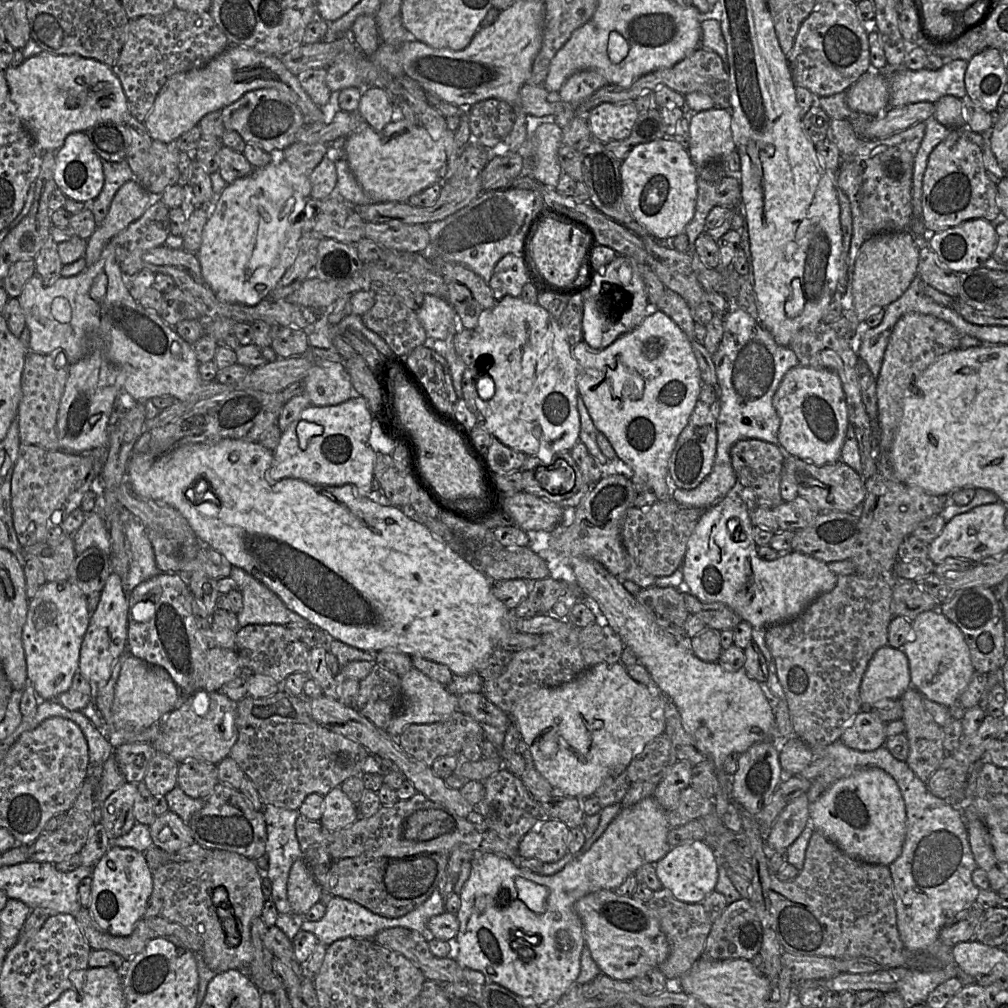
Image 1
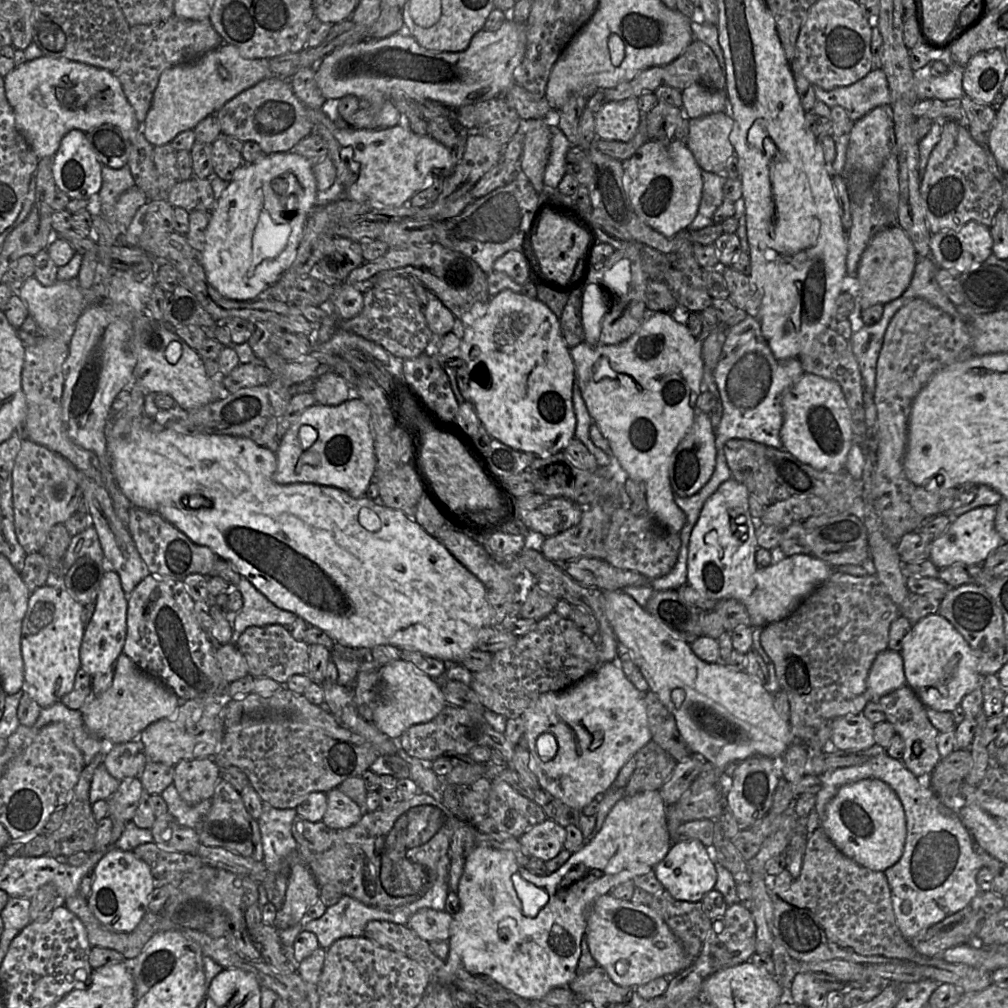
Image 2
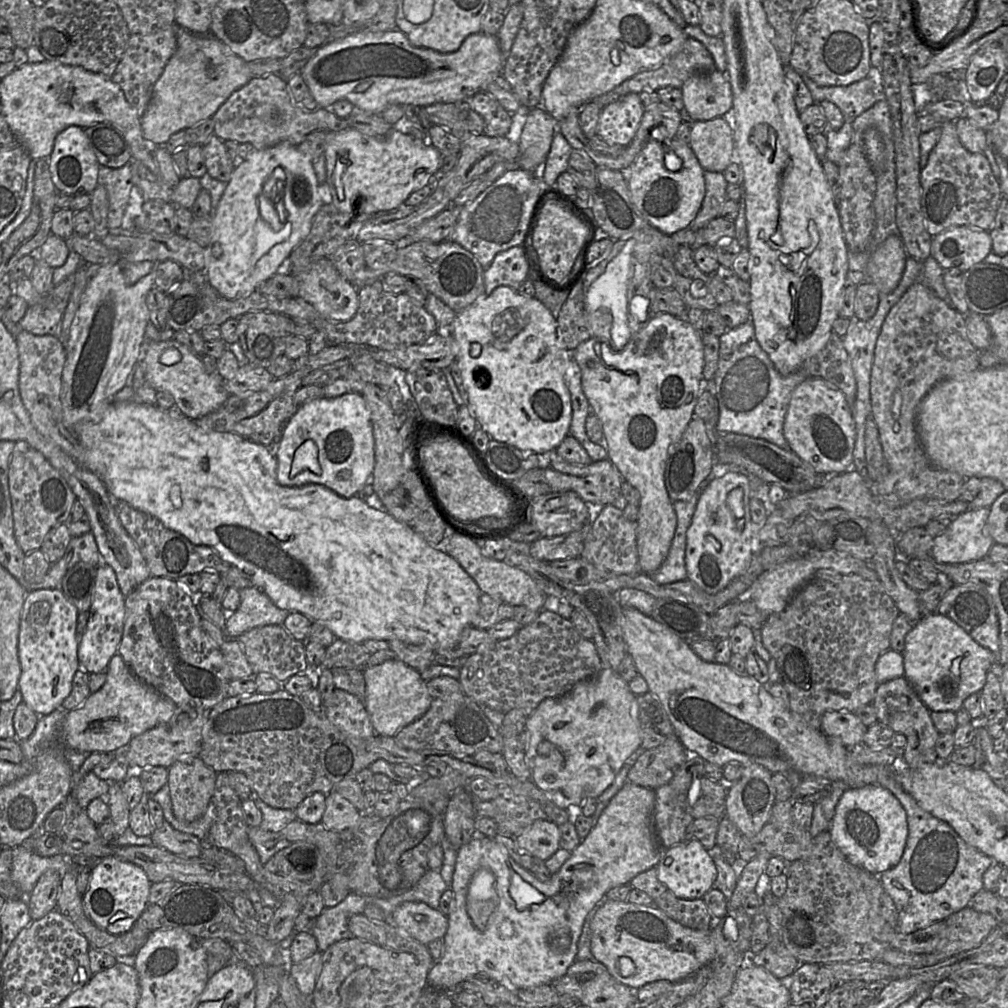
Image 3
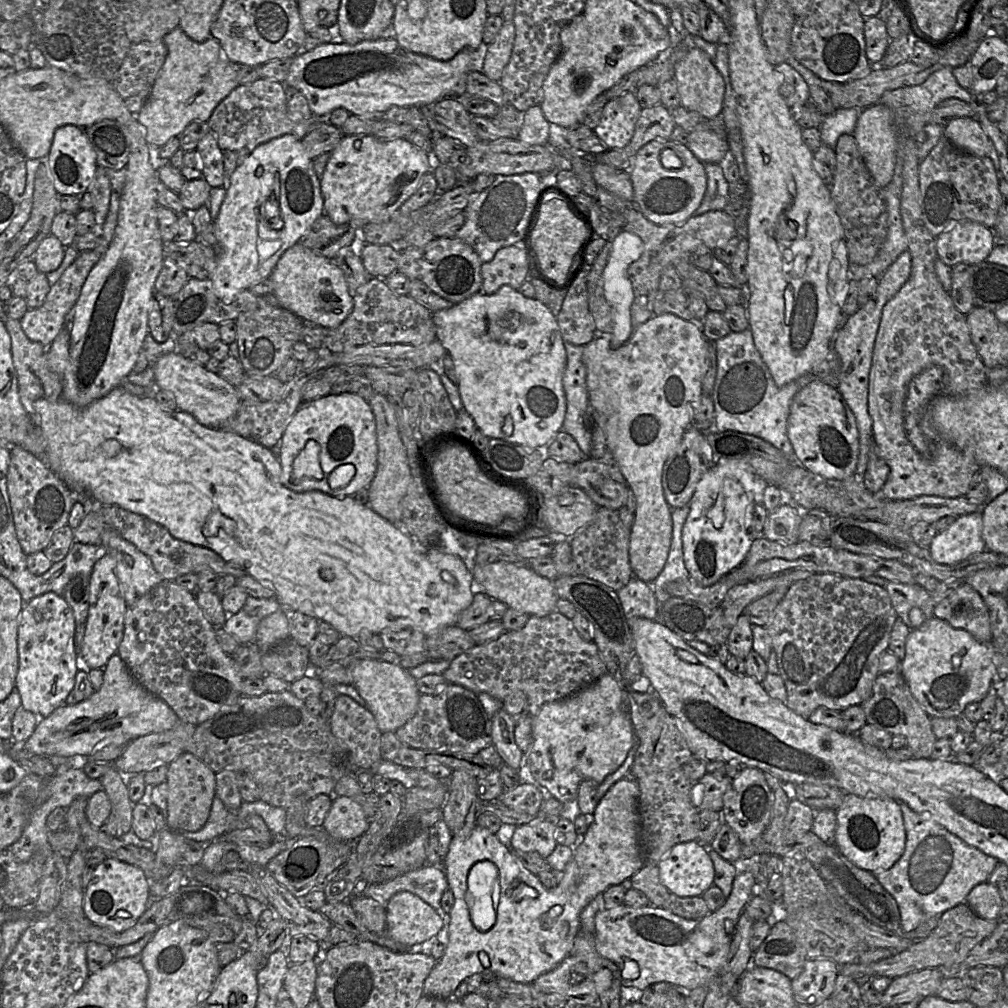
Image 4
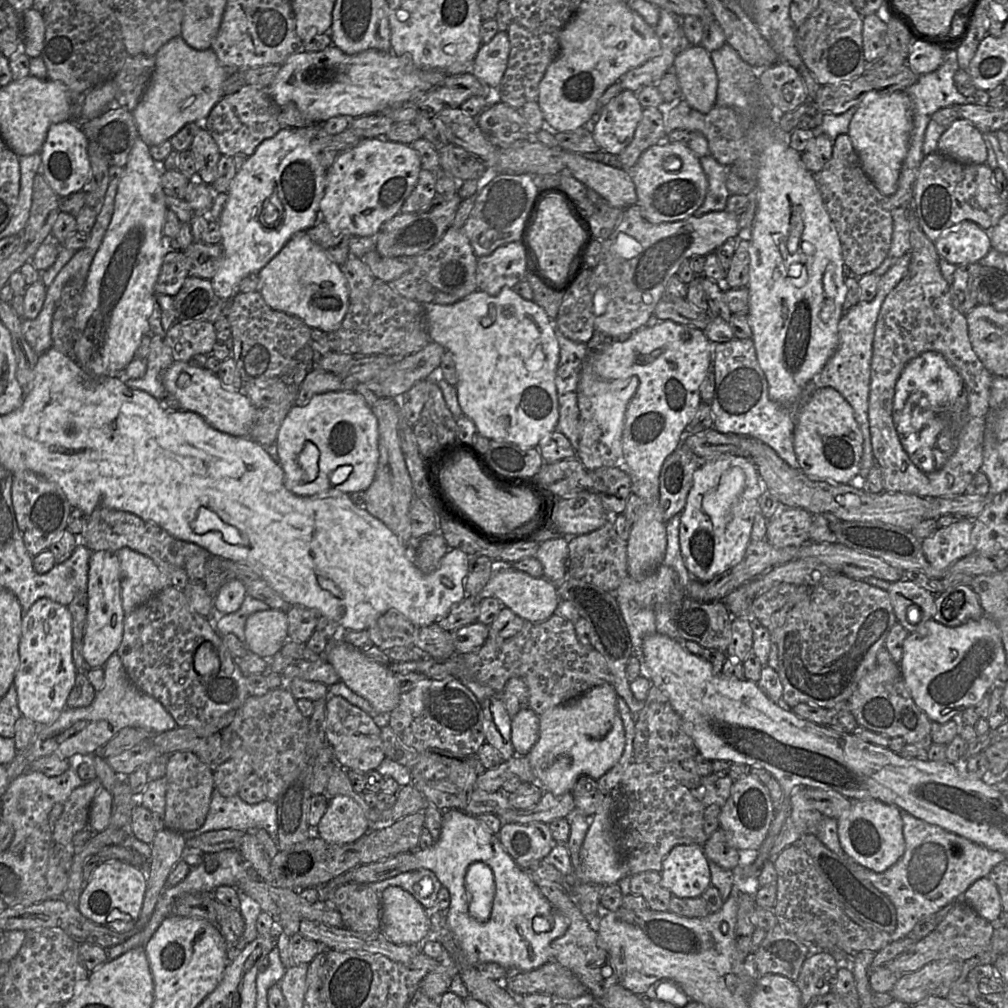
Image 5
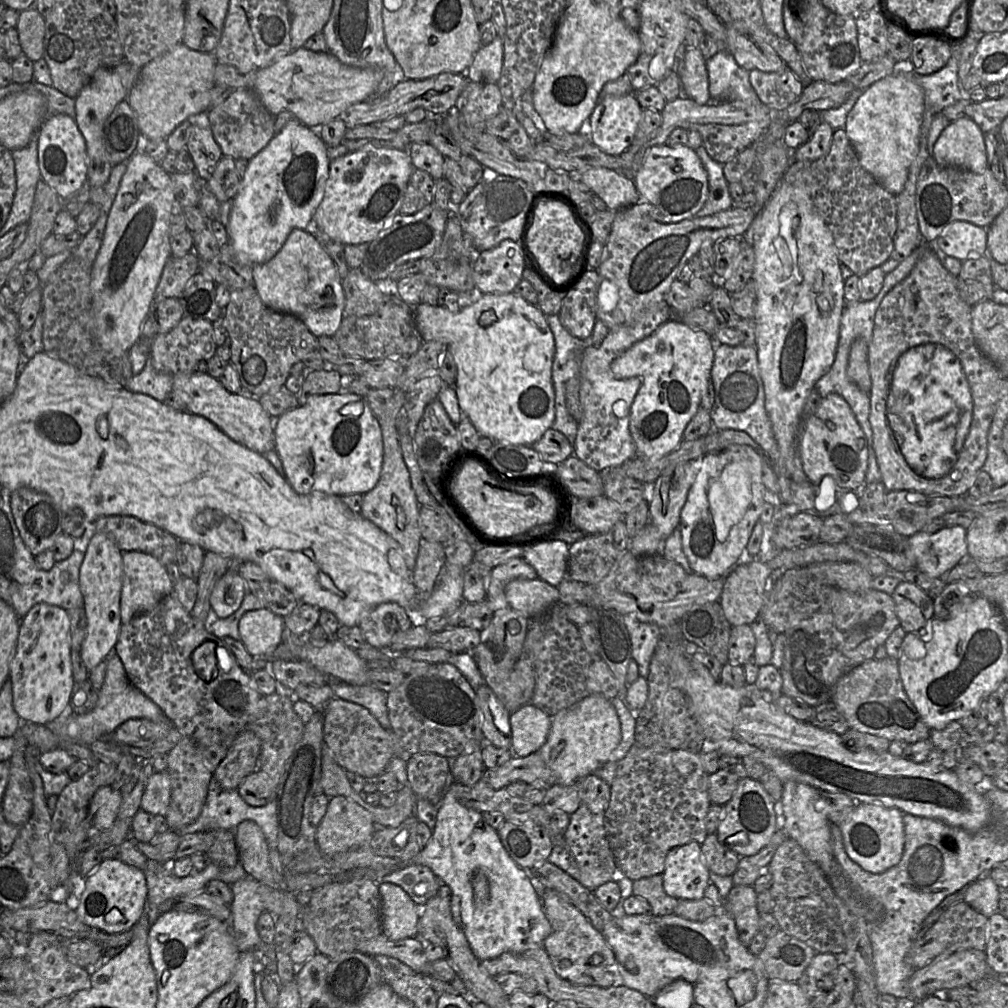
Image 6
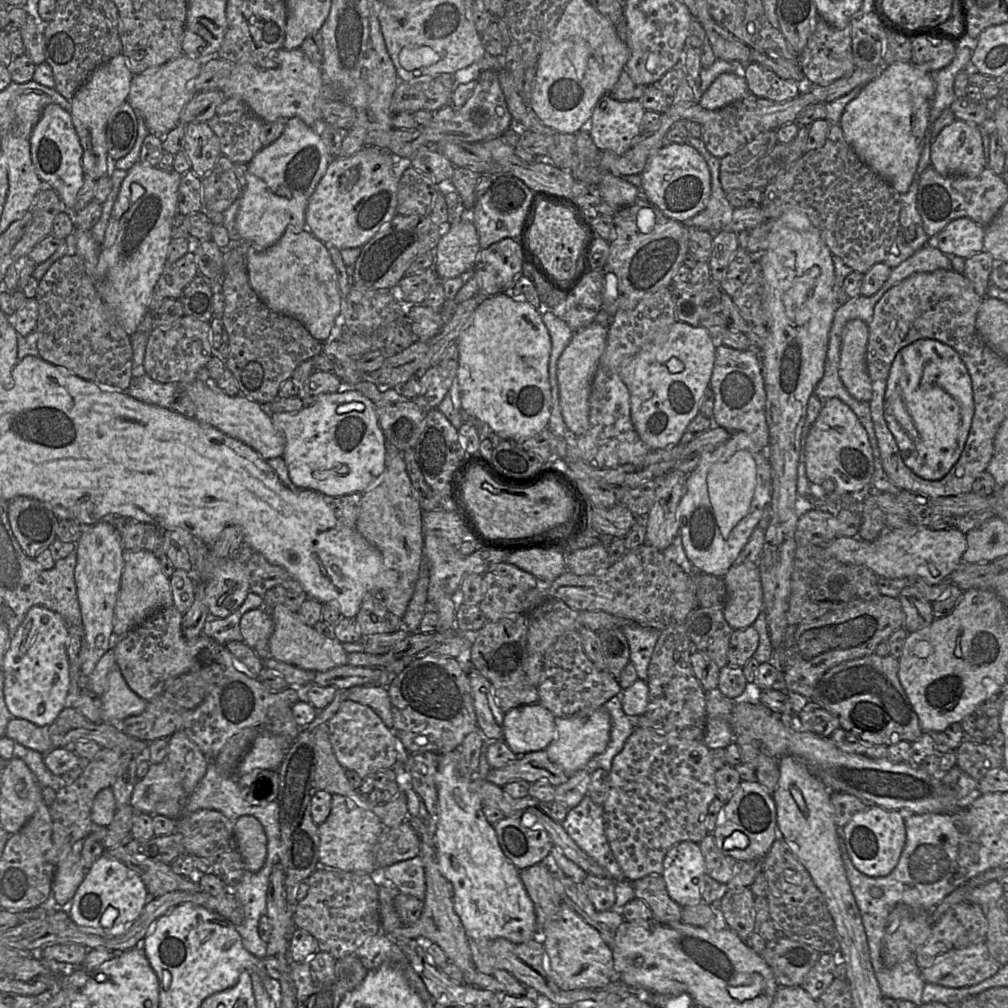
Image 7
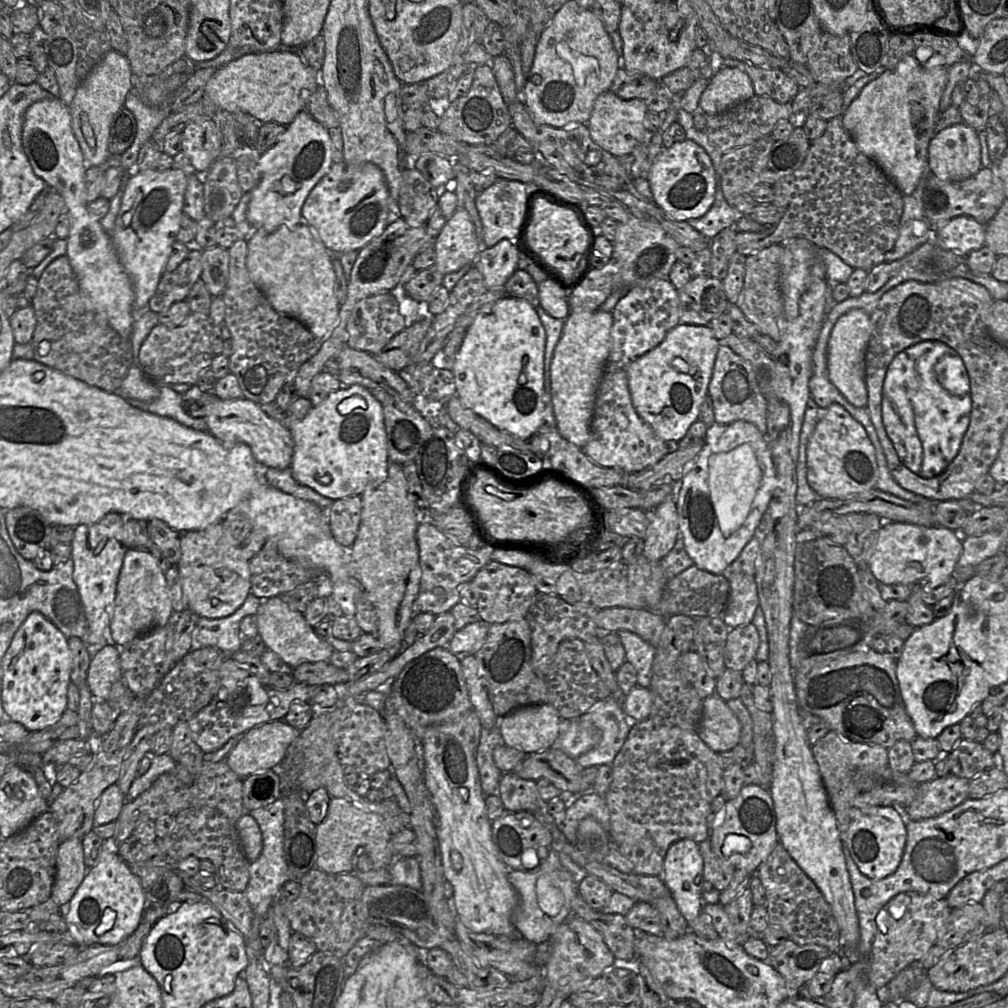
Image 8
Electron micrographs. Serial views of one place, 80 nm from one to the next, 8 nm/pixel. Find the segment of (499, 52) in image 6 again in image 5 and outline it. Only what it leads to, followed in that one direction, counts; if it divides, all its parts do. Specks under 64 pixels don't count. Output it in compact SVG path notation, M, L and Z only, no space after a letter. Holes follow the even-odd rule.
M498 31L489 43L481 45L471 63L470 73L487 87L497 89L507 68L509 52L507 31Z

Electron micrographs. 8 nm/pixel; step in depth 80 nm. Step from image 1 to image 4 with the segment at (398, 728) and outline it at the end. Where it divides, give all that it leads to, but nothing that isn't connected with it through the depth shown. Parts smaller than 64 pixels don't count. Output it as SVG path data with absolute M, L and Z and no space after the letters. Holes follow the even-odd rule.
M357 659L346 667L353 677L353 685L365 700L366 708L374 716L379 730L394 732L417 712L420 692L416 680L400 665L382 660Z

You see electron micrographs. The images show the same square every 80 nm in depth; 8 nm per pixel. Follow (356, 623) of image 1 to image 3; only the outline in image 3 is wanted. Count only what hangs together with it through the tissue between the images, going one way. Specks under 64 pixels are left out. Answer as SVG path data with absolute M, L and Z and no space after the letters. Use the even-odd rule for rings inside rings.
M136 401L112 402L98 423L79 423L72 429L84 449L82 467L97 475L114 500L125 501L137 510L150 514L163 525L187 538L194 545L211 547L219 557L243 572L280 609L298 612L312 622L328 627L336 636L350 642L363 643L368 639L401 639L437 651L451 651L458 645L461 632L471 625L479 610L482 592L460 564L445 552L431 547L414 529L392 517L384 509L374 509L357 497L341 498L317 484L284 487L277 481L277 460L264 445L254 443L238 434L204 430L186 416L172 418L157 405Z

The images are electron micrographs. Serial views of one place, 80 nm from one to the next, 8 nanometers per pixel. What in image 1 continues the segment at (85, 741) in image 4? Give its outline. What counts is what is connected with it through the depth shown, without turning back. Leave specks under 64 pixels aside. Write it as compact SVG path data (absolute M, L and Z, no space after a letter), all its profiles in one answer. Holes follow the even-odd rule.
M132 654L122 664L115 686L112 716L115 729L140 730L159 722L179 704L180 689L170 674Z

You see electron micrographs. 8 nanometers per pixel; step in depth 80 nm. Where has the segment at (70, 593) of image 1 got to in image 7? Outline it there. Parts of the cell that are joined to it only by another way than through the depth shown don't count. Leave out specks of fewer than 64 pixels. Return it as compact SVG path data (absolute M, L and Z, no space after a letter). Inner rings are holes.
M33 606L11 638L4 654L4 699L14 718L37 726L49 726L65 708L70 676L68 659L68 625L58 614L41 606Z

